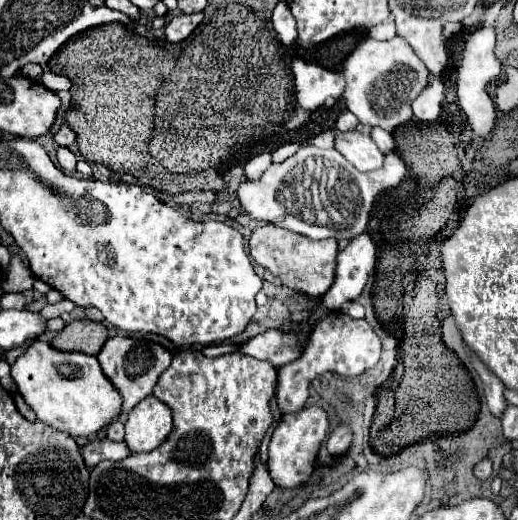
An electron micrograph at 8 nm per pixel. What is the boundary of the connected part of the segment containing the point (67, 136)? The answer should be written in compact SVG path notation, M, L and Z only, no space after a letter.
M61 125L61 129L55 133L55 141L57 141L57 145L69 147L71 143L75 143L75 133L73 133L73 129L71 129L69 125Z

